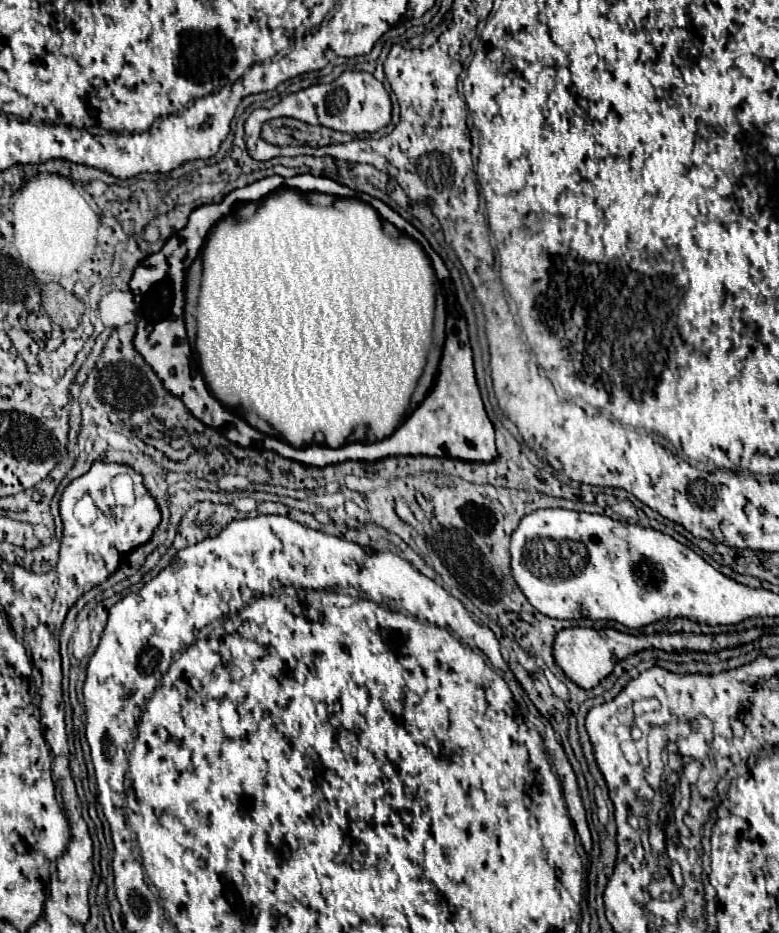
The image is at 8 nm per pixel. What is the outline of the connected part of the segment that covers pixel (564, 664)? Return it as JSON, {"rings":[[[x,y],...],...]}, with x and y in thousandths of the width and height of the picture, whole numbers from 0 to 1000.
{"rings":[[[763,673],[716,677],[711,686],[711,707],[716,716],[750,740],[760,740],[786,720],[786,699],[778,699],[775,705],[775,695],[765,695]]]}

